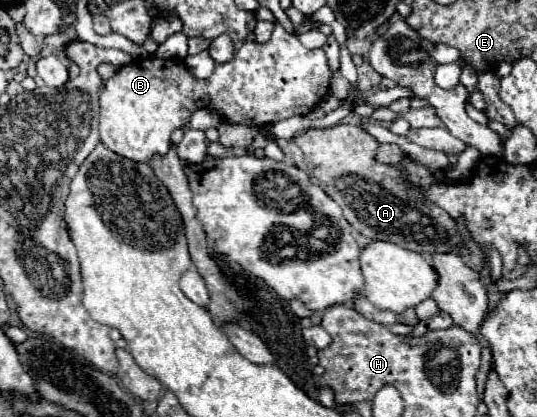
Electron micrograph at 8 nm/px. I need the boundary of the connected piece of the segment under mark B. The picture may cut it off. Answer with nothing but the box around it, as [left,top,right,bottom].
[99,23,333,163]

